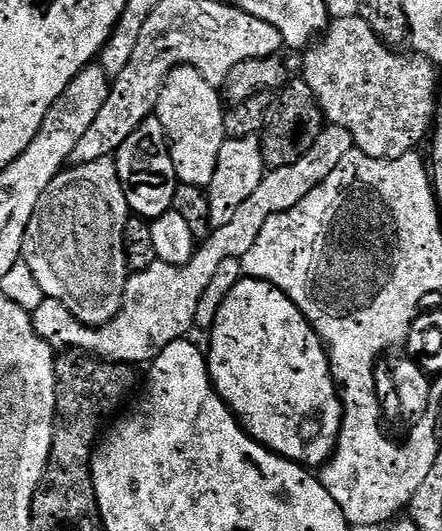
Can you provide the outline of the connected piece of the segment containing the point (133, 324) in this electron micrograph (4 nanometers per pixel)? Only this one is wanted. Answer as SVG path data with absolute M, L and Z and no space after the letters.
M324 125L321 136L317 136L317 144L313 144L313 148L309 148L309 152L305 152L305 156L301 156L301 160L297 160L297 164L289 164L285 168L277 168L276 170L268 169L261 184L257 184L257 192L253 192L253 196L249 196L249 200L245 200L245 204L241 204L240 210L233 216L233 220L229 220L229 224L214 227L198 243L195 254L188 263L185 263L184 266L174 266L157 260L149 268L134 271L127 280L127 296L123 304L123 311L112 322L107 322L103 326L87 326L81 320L77 320L73 316L73 312L69 312L69 308L65 308L65 304L52 298L44 298L41 308L30 311L37 336L41 336L41 340L45 340L59 352L70 350L86 352L92 358L101 358L109 362L126 362L128 364L154 362L155 357L162 350L169 348L169 344L184 341L190 335L187 333L196 329L197 306L201 304L201 298L205 296L205 290L212 283L217 268L230 258L242 260L249 252L249 248L253 248L253 244L257 244L257 236L261 236L261 228L265 228L265 220L269 220L269 216L289 212L289 208L301 204L301 200L305 200L305 196L309 196L309 192L313 192L313 188L320 186L325 180L325 176L329 176L329 172L333 172L333 168L337 168L337 164L341 164L341 160L345 160L345 156L349 156L354 149L356 149L354 138L349 131L340 126Z

